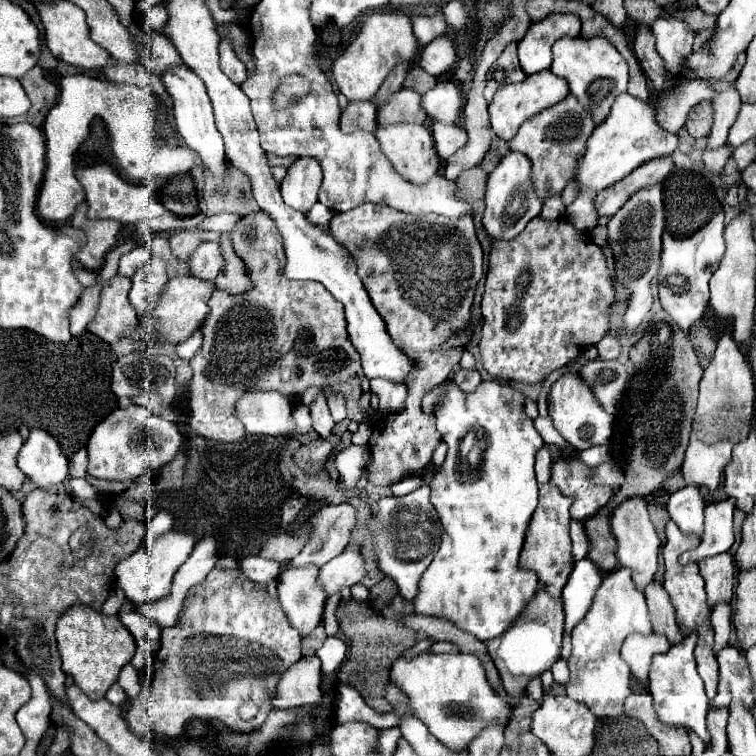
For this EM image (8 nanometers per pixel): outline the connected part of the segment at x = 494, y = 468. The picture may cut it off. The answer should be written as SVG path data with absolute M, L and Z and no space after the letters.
M445 380L441 390L443 394L435 406L435 418L437 430L449 450L443 466L433 474L429 488L431 504L439 514L443 534L439 552L419 580L419 592L413 598L413 606L415 612L447 618L457 628L469 632L481 642L487 642L511 628L511 622L519 618L537 592L539 578L535 572L519 566L519 552L523 548L531 514L537 508L537 480L533 464L537 450L543 448L543 438L533 428L533 420L523 412L525 396L511 386L489 380L481 382L473 392L463 392L453 380Z

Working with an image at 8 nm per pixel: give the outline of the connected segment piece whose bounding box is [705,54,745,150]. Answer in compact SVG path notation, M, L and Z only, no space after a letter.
M739 54L737 62L731 66L731 70L723 78L709 78L707 84L715 90L715 98L711 100L713 104L713 126L709 136L705 138L705 148L707 150L717 150L725 146L727 142L727 132L731 124L735 122L739 108L741 108L741 98L737 94L735 82L745 64L745 54Z

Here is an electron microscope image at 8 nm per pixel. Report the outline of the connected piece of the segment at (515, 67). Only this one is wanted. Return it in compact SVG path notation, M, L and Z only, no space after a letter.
M511 42L505 52L497 58L497 62L491 66L489 76L487 76L487 86L485 86L485 100L491 102L495 90L503 84L509 82L521 82L525 80L523 70L519 68L519 60L517 60L517 44Z

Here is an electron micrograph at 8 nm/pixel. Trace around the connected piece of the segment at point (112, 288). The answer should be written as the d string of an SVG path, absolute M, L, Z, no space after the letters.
M115 276L101 290L101 302L95 318L89 324L89 332L97 334L101 340L115 344L125 340L125 330L139 326L137 314L127 302L127 292L131 288L129 278Z

